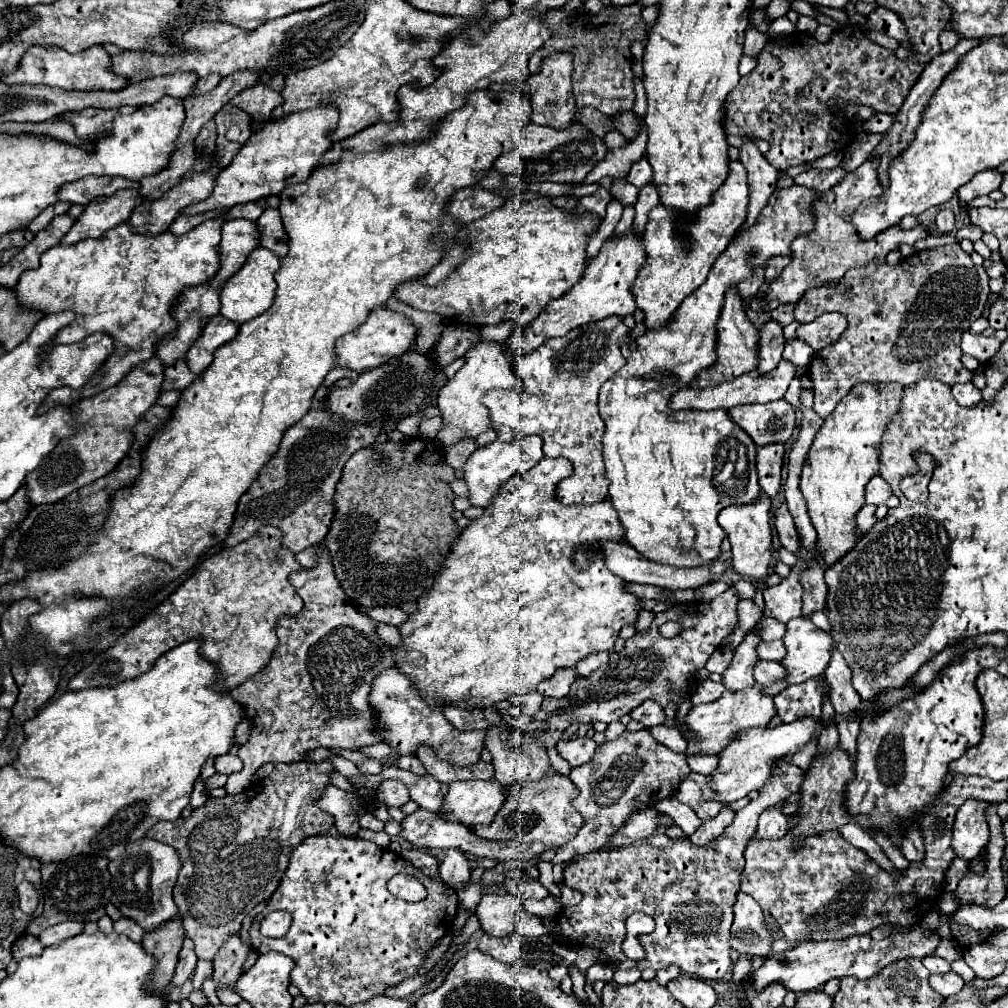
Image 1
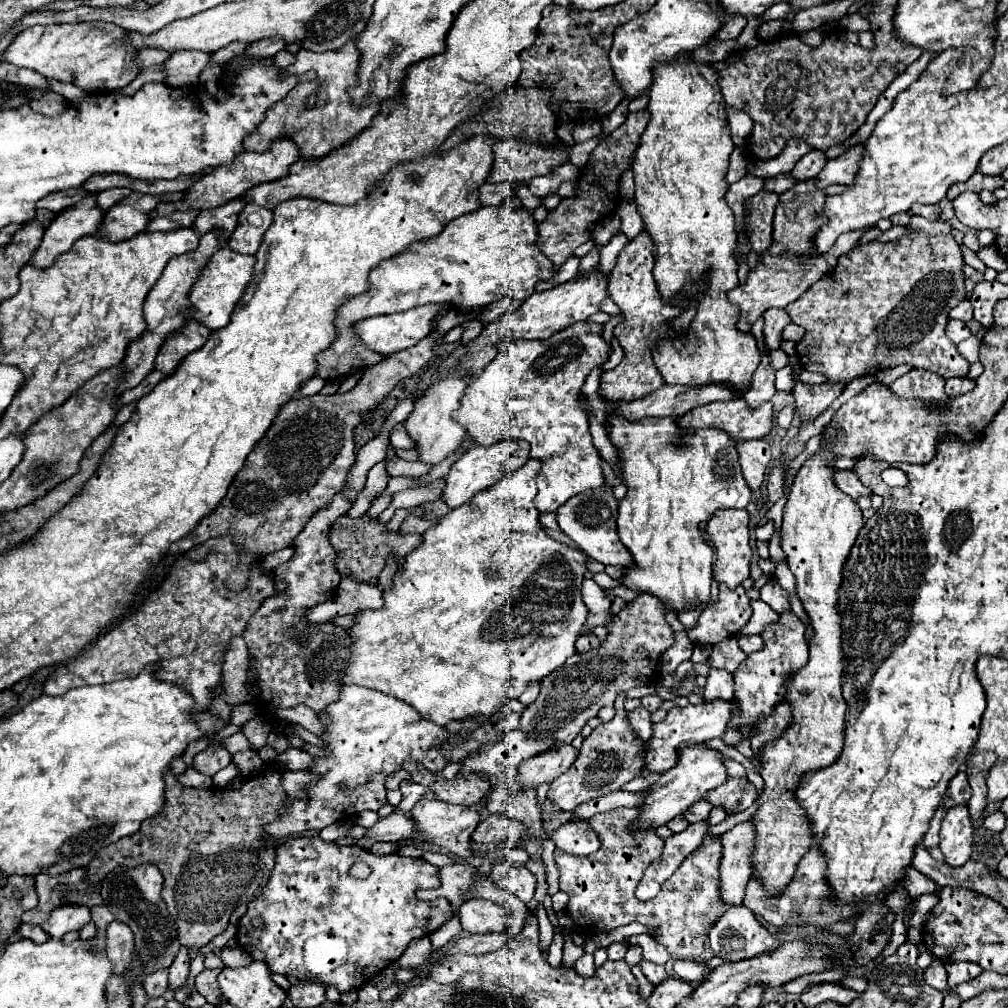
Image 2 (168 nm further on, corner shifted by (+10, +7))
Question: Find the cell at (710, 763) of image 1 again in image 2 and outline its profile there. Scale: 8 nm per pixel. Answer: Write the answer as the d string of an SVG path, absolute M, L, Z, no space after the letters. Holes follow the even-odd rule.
M651 773L644 776L638 776L632 779L630 782L626 783L622 787L622 791L629 791L629 792L638 792L648 788L648 785L653 784L656 782L661 776L661 773Z

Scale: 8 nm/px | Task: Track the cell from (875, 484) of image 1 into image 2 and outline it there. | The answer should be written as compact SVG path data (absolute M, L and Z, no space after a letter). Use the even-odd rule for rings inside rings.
M848 470L846 472L840 472L840 474L834 476L834 482L836 482L836 486L844 494L848 494L854 500L860 498L860 496L870 496L872 494L872 490L860 482L860 478L856 476L856 472L848 472Z

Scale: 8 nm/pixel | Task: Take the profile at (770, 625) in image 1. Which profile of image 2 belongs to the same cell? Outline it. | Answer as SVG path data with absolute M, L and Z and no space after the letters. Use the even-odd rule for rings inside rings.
M752 600L752 618L748 620L748 624L736 634L736 638L742 638L742 636L750 636L750 634L760 634L764 632L766 626L774 624L778 620L778 614L762 600Z

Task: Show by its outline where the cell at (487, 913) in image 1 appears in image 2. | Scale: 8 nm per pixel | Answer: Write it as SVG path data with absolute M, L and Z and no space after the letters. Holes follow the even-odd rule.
M468 900L460 906L462 928L470 934L504 932L506 910L490 900Z

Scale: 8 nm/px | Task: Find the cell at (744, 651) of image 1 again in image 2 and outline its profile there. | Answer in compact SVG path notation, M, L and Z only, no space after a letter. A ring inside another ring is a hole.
M710 668L708 682L704 686L704 700L732 700L734 696L734 676L730 672Z

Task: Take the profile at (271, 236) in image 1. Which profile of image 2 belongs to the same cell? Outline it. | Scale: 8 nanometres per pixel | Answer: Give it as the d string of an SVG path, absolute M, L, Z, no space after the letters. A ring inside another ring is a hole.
M248 202L238 216L238 226L230 236L228 246L240 254L256 254L264 240L264 232L272 224L272 212L254 202Z

